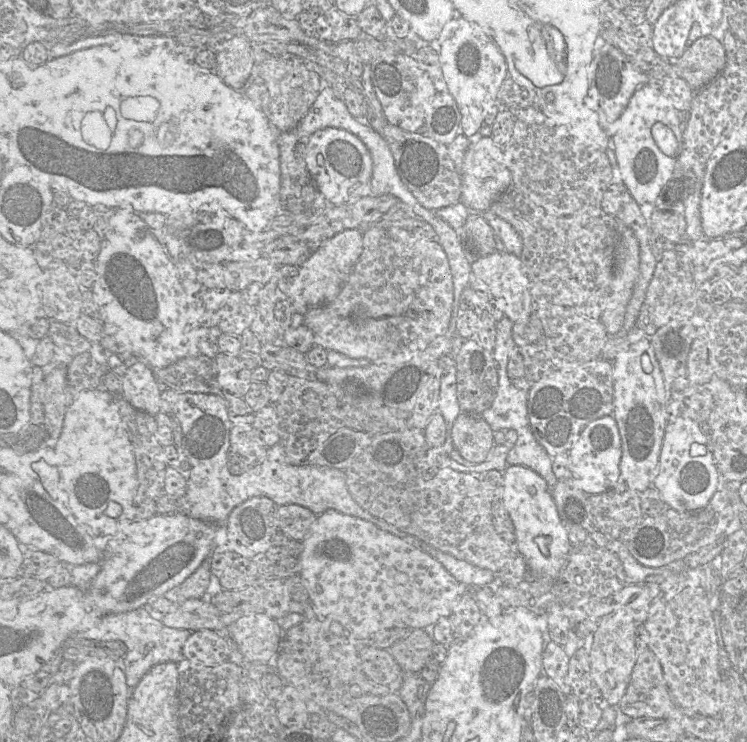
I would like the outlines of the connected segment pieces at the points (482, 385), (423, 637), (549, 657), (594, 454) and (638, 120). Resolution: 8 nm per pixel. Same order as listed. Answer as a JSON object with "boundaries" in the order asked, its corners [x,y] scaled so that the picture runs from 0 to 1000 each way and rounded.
{"boundaries":[[[[635,457],[620,461],[610,482],[612,538],[618,557],[644,559],[655,551],[667,523],[665,489],[660,473],[644,468]]],[[[554,848],[518,876],[541,907],[561,907],[573,892],[580,868],[566,848]]],[[[739,863],[734,865],[726,881],[726,906],[746,922],[756,938],[766,935],[762,892],[763,887],[752,871]]],[[[819,559],[807,561],[786,571],[762,608],[764,646],[786,667],[805,666],[826,651],[833,615],[831,589]]],[[[867,113],[851,120],[831,155],[811,175],[817,186],[817,197],[825,209],[829,240],[853,275],[881,272],[890,248],[905,224],[914,199],[914,177],[906,148],[884,117]]]]}

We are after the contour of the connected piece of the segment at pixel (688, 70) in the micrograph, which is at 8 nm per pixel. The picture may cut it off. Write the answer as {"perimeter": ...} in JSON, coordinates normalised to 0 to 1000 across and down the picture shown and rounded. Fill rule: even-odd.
{"perimeter":[[[938,49],[905,82],[901,98],[932,123],[954,109],[972,85],[968,59],[956,49]]]}

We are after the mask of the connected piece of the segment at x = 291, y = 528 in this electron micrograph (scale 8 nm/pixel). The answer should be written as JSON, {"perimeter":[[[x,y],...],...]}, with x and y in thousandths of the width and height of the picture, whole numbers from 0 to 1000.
{"perimeter":[[[384,679],[372,682],[369,712],[388,726],[404,729],[414,718],[423,698],[424,695],[419,690],[402,681]]]}

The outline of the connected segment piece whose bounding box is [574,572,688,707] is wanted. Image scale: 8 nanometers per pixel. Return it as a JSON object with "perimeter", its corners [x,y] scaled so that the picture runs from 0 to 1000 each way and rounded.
{"perimeter":[[[889,771],[886,775],[888,779],[884,784],[859,784],[857,787],[837,788],[826,799],[795,814],[793,829],[768,844],[771,854],[780,864],[782,873],[790,883],[791,911],[795,923],[803,929],[811,949],[815,951],[826,953],[829,950],[845,916],[847,900],[854,884],[850,871],[850,852],[853,842],[862,840],[885,818],[890,817],[906,799],[921,790],[914,786],[914,774]]]}

